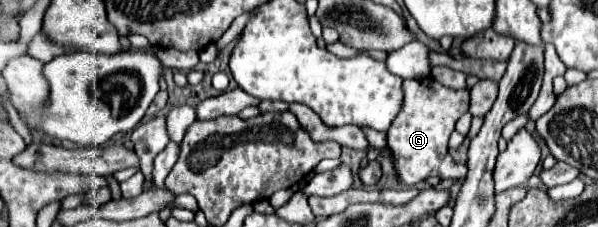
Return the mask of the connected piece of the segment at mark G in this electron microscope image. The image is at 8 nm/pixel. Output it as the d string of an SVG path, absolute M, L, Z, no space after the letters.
M431 77L407 79L403 81L403 91L403 109L387 133L397 181L407 187L413 187L433 175L439 175L441 179L463 181L467 175L467 165L453 161L448 151L448 140L455 130L457 119L469 111L469 91L445 87Z

